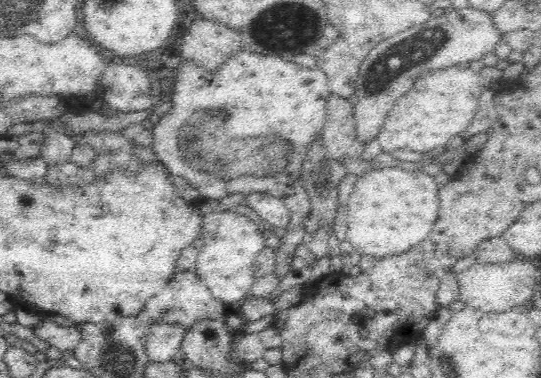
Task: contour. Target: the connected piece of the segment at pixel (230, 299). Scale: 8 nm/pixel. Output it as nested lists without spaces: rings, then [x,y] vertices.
[[[235,211],[212,212],[203,216],[199,241],[200,255],[196,263],[199,280],[207,285],[212,296],[234,309],[249,295],[255,282],[254,266],[257,256],[266,247],[263,233],[251,219]]]

